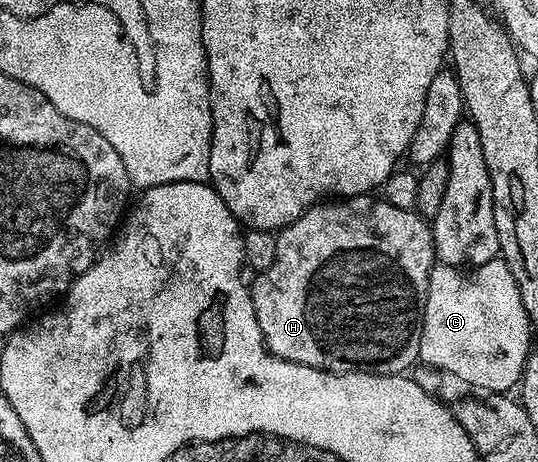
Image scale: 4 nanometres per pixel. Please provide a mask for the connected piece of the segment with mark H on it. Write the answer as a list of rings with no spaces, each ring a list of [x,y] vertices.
[[[372,194],[363,196],[350,196],[347,198],[332,198],[327,202],[313,204],[311,208],[306,209],[298,217],[293,224],[288,224],[285,228],[280,229],[276,233],[276,241],[278,242],[278,250],[274,253],[274,266],[270,266],[265,272],[259,273],[255,277],[256,281],[251,281],[250,291],[252,293],[252,305],[254,306],[254,314],[258,318],[258,326],[262,330],[262,338],[264,339],[264,347],[271,352],[273,356],[289,360],[295,364],[302,366],[310,366],[317,368],[323,372],[369,372],[370,374],[378,374],[379,376],[398,376],[407,373],[420,360],[420,339],[422,338],[422,326],[424,325],[424,307],[426,306],[426,294],[428,293],[428,283],[430,282],[430,274],[434,265],[437,263],[436,247],[432,241],[432,226],[425,217],[421,216],[415,210],[402,210],[398,206],[390,206],[390,202],[383,198],[377,198]]]

